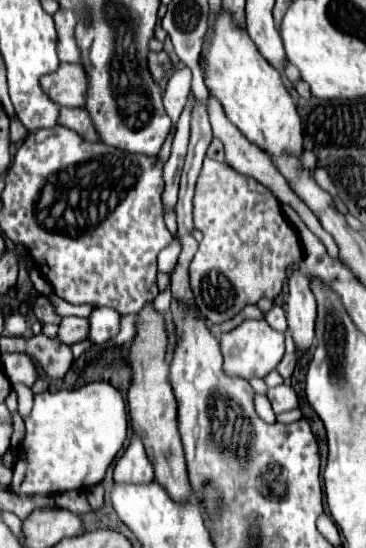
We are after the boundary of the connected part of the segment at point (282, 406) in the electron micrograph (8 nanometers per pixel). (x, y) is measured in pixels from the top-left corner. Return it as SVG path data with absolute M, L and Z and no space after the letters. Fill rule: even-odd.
M276 386L276 388L270 388L268 390L268 400L274 408L276 414L282 414L282 412L288 412L288 410L294 410L298 408L298 396L296 392L292 390L292 386Z

